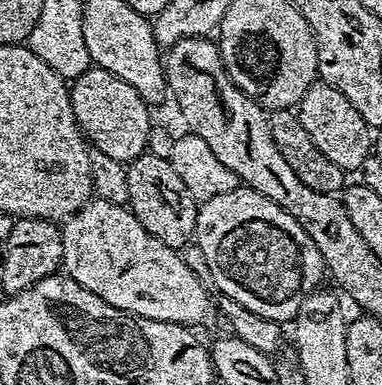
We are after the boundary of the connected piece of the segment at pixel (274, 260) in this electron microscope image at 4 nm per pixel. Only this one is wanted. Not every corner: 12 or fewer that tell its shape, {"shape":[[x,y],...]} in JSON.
{"shape":[[245,185],[199,206],[218,291],[293,320],[326,263]]}

